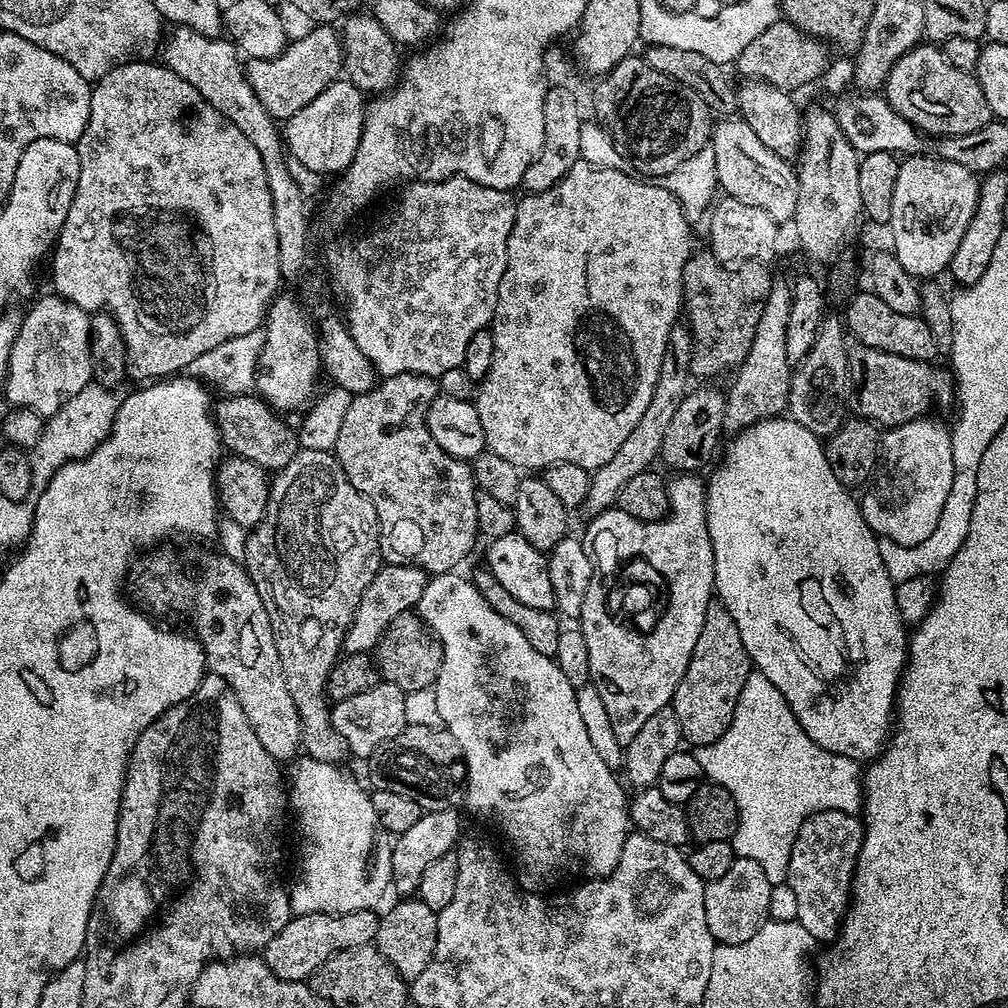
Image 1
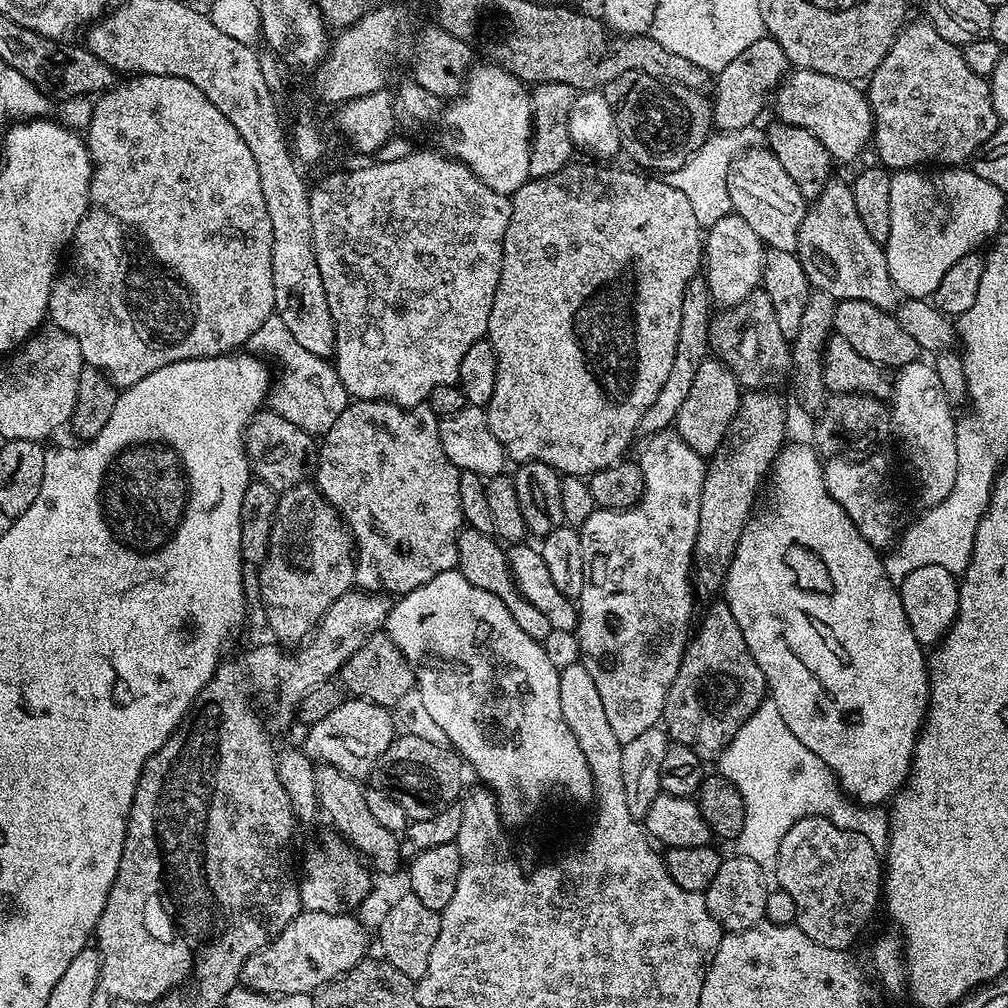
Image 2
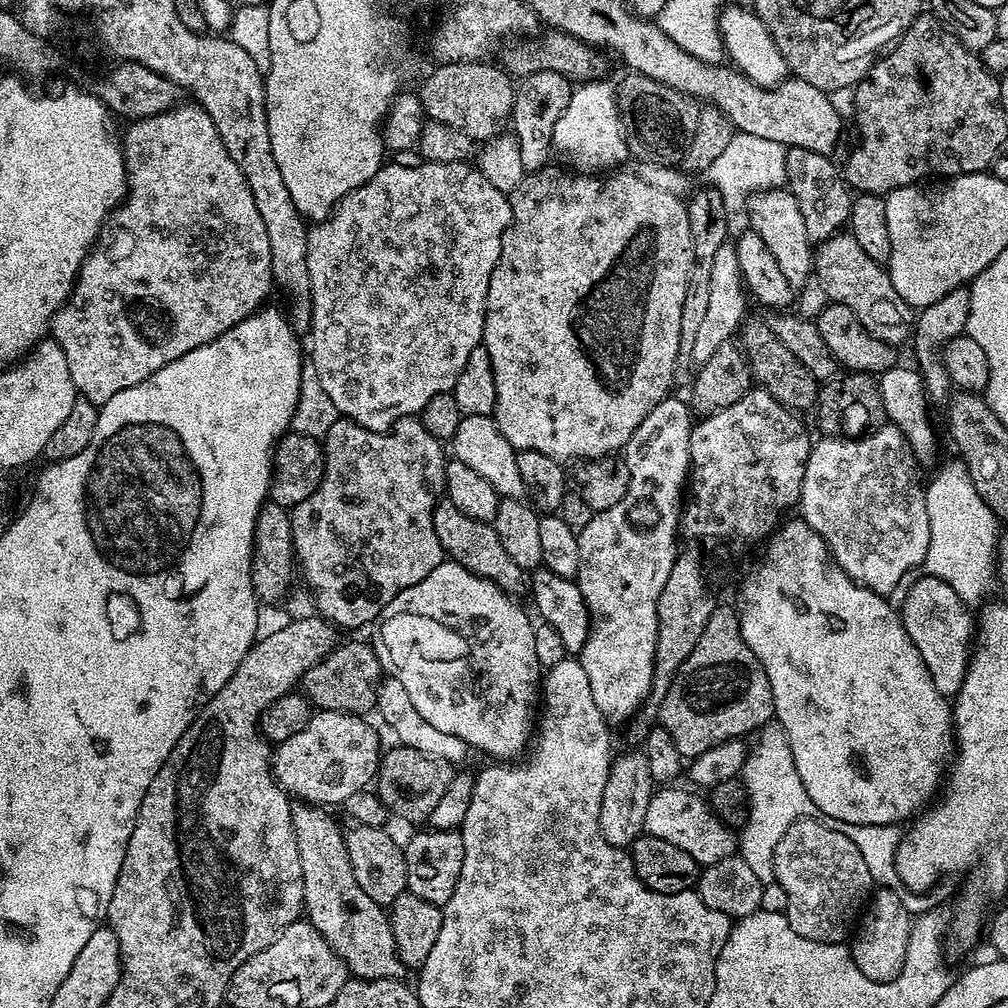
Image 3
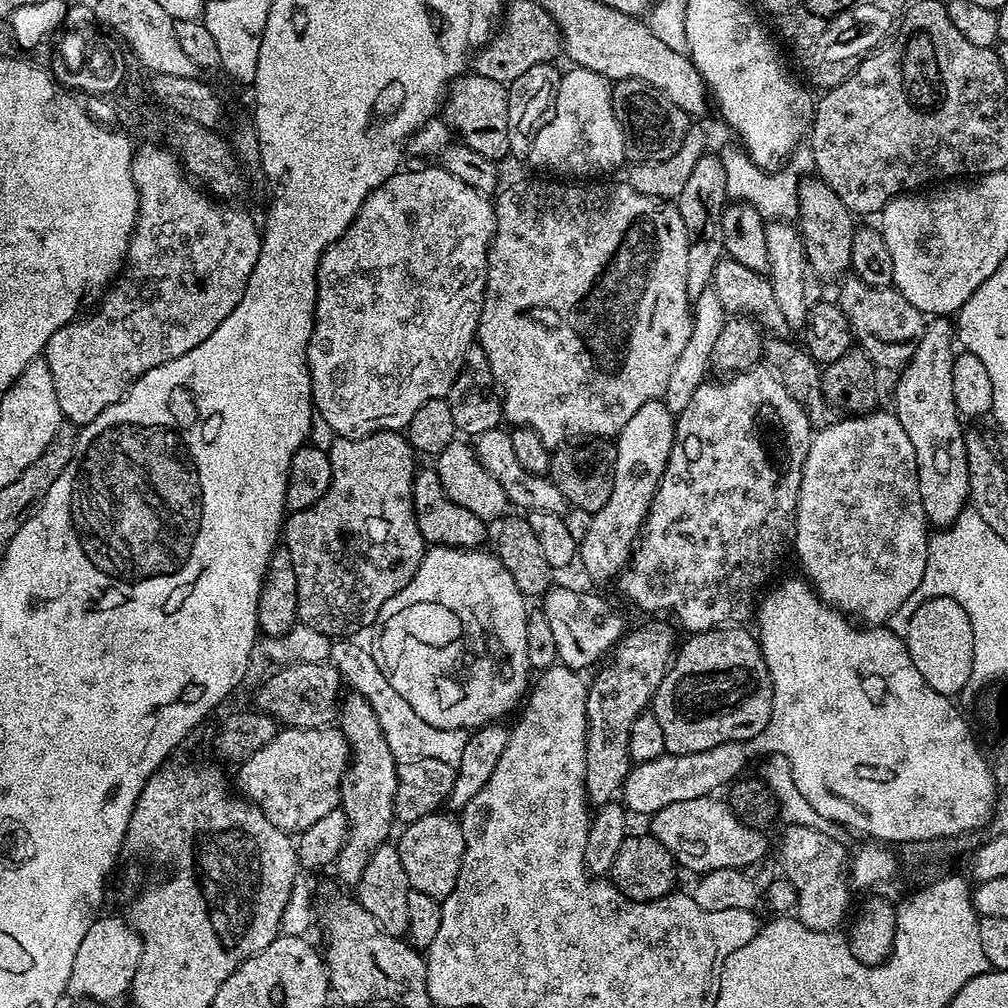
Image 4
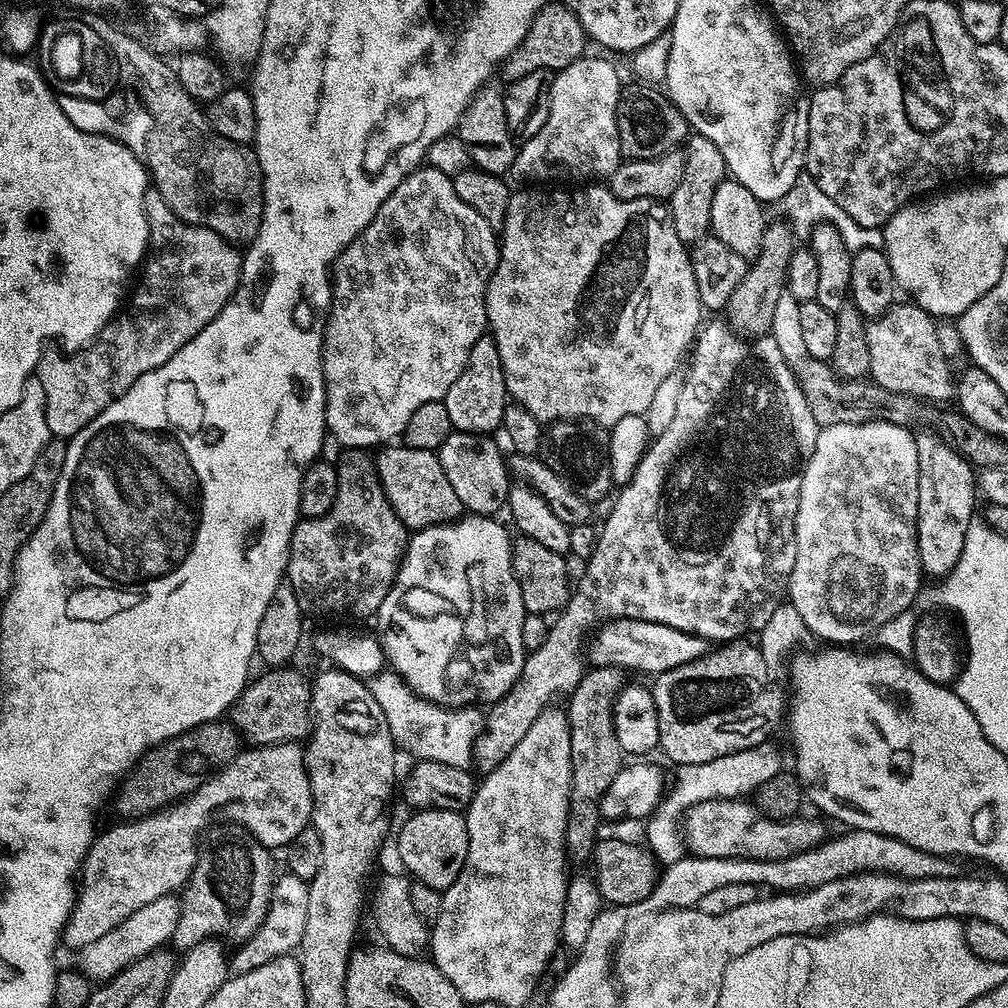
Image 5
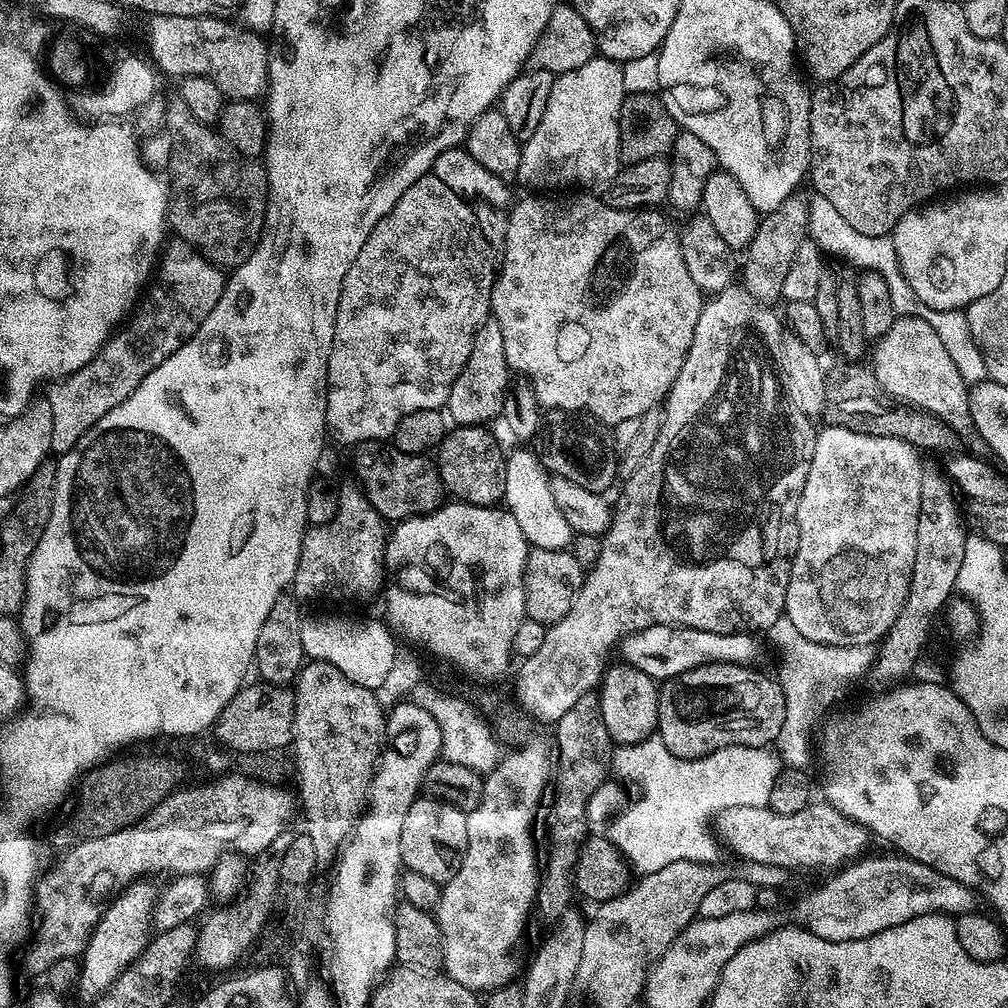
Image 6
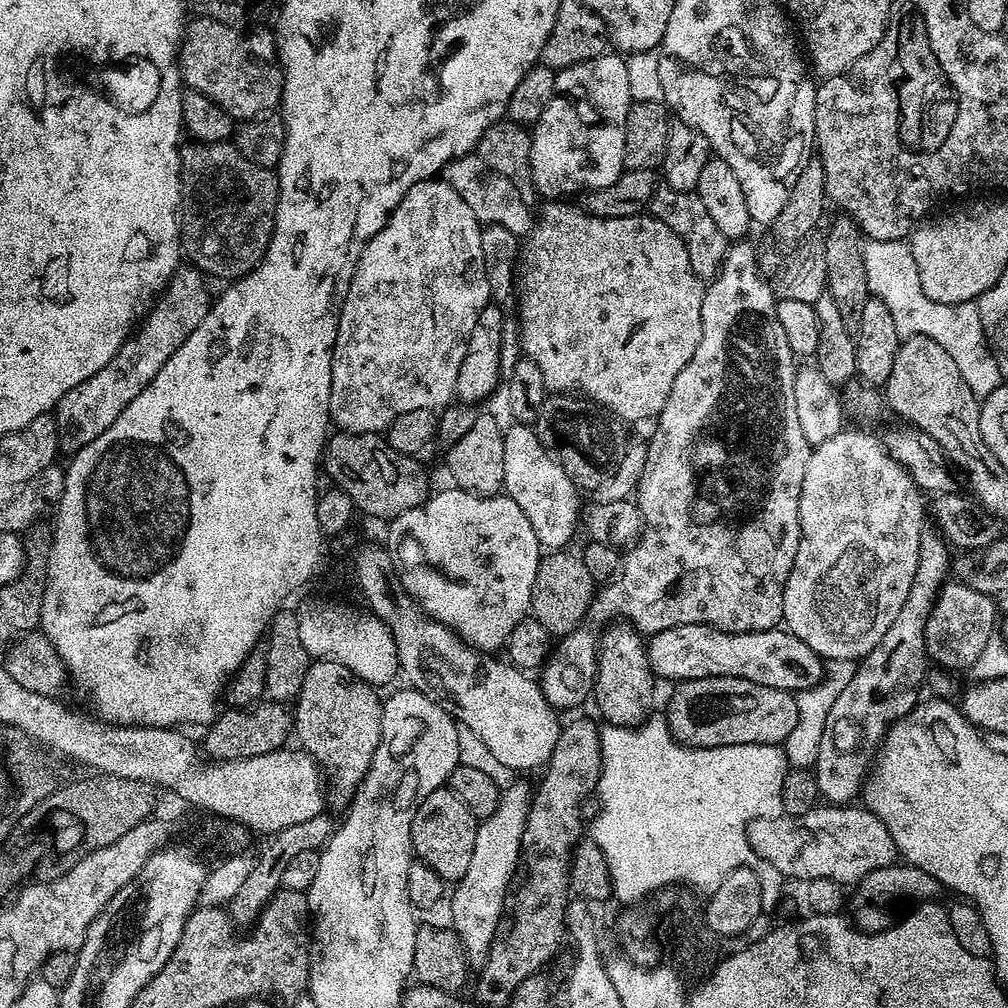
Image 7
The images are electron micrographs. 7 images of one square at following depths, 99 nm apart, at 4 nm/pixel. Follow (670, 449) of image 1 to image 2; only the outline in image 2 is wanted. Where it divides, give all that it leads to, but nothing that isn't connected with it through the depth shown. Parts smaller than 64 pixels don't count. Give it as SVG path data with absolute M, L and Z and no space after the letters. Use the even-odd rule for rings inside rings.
M706 358L698 366L698 374L694 374L694 382L690 386L690 394L686 394L686 402L682 402L682 410L678 410L674 421L674 431L690 450L699 456L710 458L717 452L732 427L737 412L740 410L742 389L739 380L719 358Z

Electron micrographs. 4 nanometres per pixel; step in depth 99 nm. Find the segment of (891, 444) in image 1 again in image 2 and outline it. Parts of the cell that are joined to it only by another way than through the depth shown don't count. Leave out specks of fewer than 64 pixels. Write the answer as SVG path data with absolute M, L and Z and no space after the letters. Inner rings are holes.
M917 362L899 369L897 378L892 384L890 411L892 414L892 431L895 439L900 439L912 468L916 471L916 480L920 483L920 496L925 505L931 506L942 502L950 490L954 490L954 478L958 478L958 438L956 437L957 417L952 416L953 405L948 403L942 390L942 378L938 378L938 370L931 363Z

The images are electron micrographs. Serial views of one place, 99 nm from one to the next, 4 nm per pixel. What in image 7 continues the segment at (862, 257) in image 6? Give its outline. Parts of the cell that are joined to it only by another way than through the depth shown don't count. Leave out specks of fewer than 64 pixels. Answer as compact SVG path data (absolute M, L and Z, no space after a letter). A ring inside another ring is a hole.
M868 240L863 249L869 293L883 302L886 310L890 310L890 318L894 318L894 326L900 331L901 337L925 336L938 342L938 346L942 346L942 350L954 358L958 374L962 374L966 386L970 386L978 398L990 395L1002 384L998 362L982 330L982 318L978 318L973 301L947 304L926 298L918 278L914 254L904 240Z

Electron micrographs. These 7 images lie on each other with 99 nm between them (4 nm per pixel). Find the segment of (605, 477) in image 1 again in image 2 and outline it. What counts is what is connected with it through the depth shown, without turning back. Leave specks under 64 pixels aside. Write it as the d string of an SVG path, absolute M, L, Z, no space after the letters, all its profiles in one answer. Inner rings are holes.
M698 274L688 283L686 290L682 294L682 322L678 322L678 346L674 346L674 362L670 365L670 375L667 376L662 390L658 390L658 398L654 398L650 410L646 410L646 414L642 414L639 426L641 433L655 434L673 427L678 410L682 410L682 402L686 402L686 394L690 394L690 386L694 382L694 374L698 374L698 366L706 359L708 331L712 325L713 317L713 313L711 311L708 312L708 308L711 309L712 307L712 295L708 292L708 279L702 274Z

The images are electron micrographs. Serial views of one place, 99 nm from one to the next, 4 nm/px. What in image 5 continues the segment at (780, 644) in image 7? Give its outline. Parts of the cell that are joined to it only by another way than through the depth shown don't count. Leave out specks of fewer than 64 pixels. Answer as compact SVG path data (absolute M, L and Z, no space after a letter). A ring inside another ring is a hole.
M608 618L600 626L596 632L596 640L590 641L589 644L587 641L586 644L586 660L593 668L634 668L638 672L659 674L674 670L674 666L682 666L686 662L696 660L710 648L709 641L703 640L701 636L674 630L674 626L665 624L631 618Z

